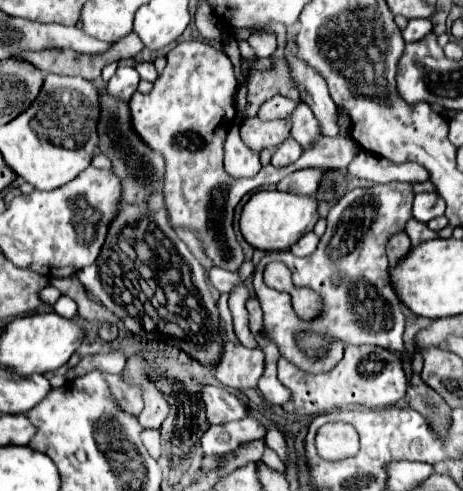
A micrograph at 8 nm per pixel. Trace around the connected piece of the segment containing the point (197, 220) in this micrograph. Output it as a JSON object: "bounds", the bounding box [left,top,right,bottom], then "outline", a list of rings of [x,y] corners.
{"bounds":[130,42,360,272],"outline":[[[180,42],[168,52],[166,72],[154,82],[148,94],[134,92],[130,100],[132,122],[150,148],[164,152],[166,158],[166,204],[174,228],[192,230],[206,256],[214,266],[238,272],[244,264],[242,246],[234,234],[234,208],[244,194],[266,186],[270,182],[280,182],[294,170],[320,168],[320,170],[346,170],[352,158],[360,152],[358,144],[350,136],[338,138],[316,138],[302,156],[284,168],[274,168],[272,164],[262,166],[262,170],[252,178],[234,178],[224,168],[224,142],[226,134],[236,120],[234,92],[238,80],[234,76],[234,64],[230,58],[206,44],[206,42]]]}

